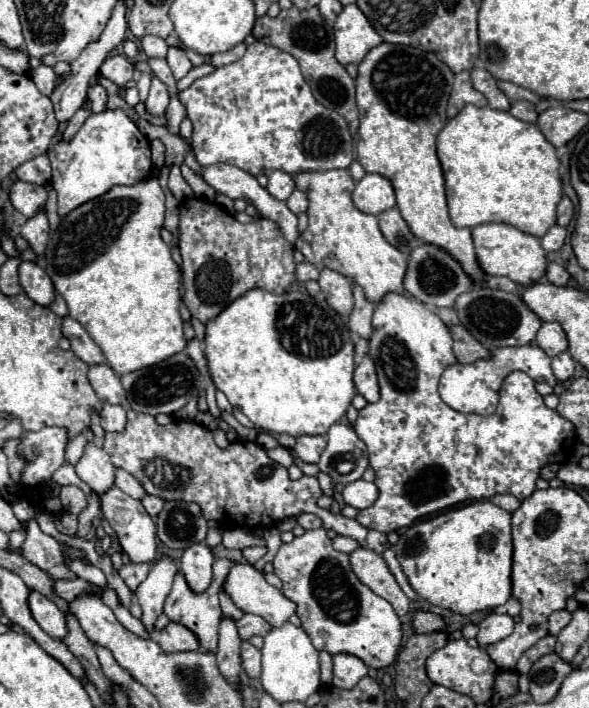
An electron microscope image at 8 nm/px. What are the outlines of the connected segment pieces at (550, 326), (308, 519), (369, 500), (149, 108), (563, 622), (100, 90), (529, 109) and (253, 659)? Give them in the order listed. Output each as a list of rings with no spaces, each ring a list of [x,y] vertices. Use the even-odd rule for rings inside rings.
[[[552,321],[552,323],[542,323],[538,335],[536,335],[536,343],[548,353],[548,357],[554,357],[558,353],[568,351],[568,339],[564,329],[560,327],[560,323]]]
[[[304,513],[298,517],[298,525],[302,525],[304,529],[318,529],[318,527],[322,527],[322,519],[312,513]]]
[[[358,479],[354,483],[348,483],[342,491],[344,503],[352,505],[356,509],[366,509],[378,499],[378,487],[374,483],[368,483],[364,479]]]
[[[152,77],[152,87],[150,87],[150,95],[146,99],[146,113],[150,115],[156,115],[156,117],[162,117],[166,107],[168,107],[168,91],[166,91],[166,85]]]
[[[554,611],[548,617],[548,633],[550,635],[558,635],[570,623],[570,619],[572,619],[572,615],[568,611]]]
[[[90,85],[88,87],[88,99],[90,99],[90,103],[92,103],[92,111],[94,113],[98,113],[98,111],[104,111],[106,109],[106,91],[104,91],[104,87],[102,85]]]
[[[512,101],[508,113],[512,113],[516,119],[528,121],[528,123],[536,123],[536,117],[538,117],[534,111],[534,105],[526,103],[526,101]]]
[[[242,641],[242,669],[248,677],[260,677],[260,651],[248,641]]]

